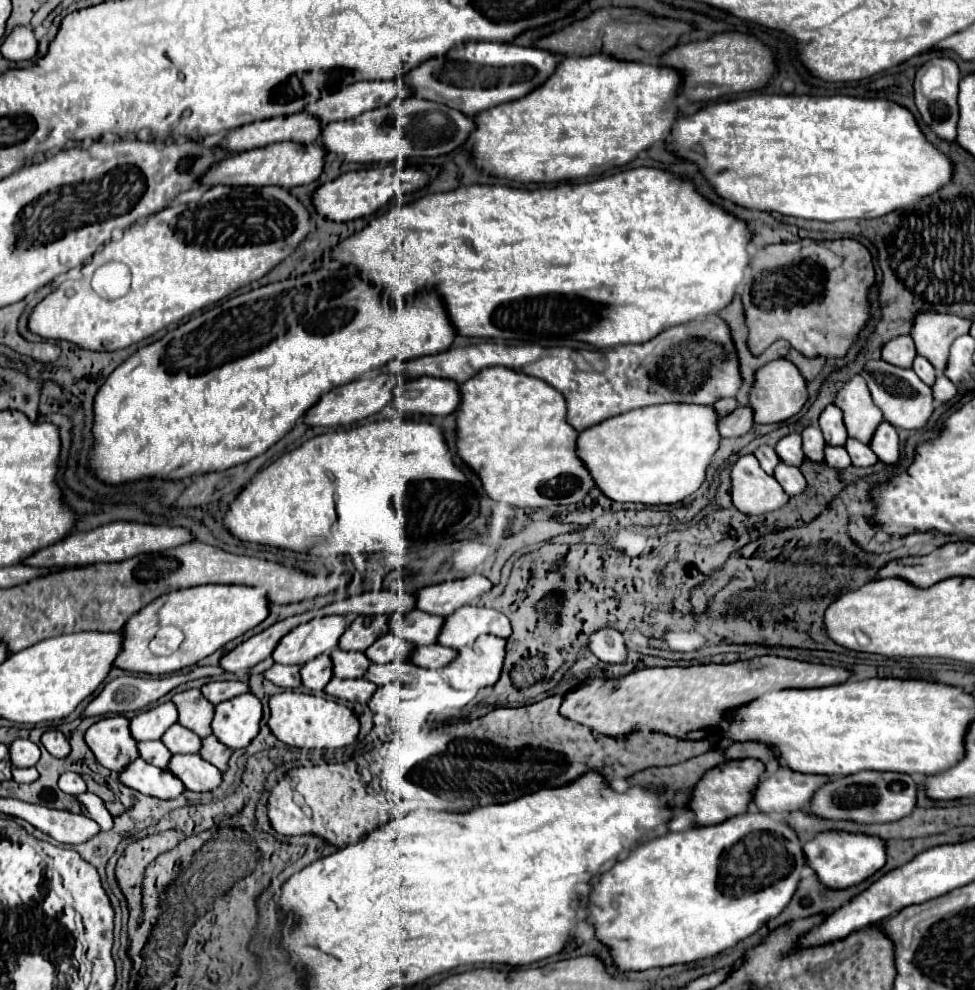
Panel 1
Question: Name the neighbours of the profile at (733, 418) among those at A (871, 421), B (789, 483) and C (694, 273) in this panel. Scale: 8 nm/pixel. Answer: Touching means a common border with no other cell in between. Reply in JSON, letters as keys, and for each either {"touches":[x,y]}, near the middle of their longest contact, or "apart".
{"A":"apart","B":"apart","C":"apart"}

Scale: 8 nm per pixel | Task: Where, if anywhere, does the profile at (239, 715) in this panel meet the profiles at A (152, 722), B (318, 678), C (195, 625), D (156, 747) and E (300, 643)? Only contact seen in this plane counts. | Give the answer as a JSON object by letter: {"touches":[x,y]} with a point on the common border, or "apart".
{"A":"apart","B":"apart","C":"apart","D":"apart","E":"apart"}

